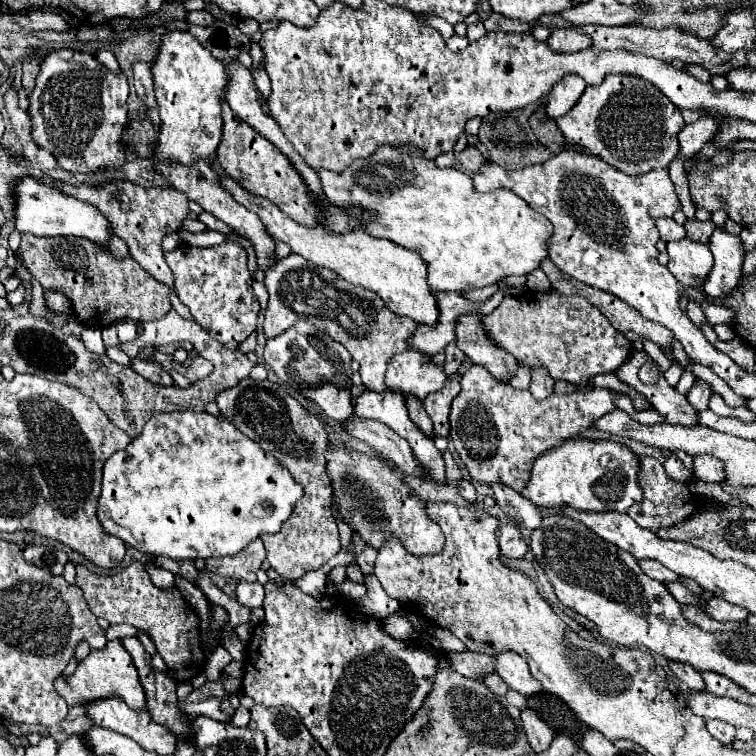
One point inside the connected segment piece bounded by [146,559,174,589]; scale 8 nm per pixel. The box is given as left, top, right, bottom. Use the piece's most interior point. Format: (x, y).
(160, 578)

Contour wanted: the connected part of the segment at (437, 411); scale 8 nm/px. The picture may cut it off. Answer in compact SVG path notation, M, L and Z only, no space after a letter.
M460 371L446 379L444 389L440 389L436 393L430 393L426 397L426 411L428 411L428 415L434 423L434 437L438 437L438 435L448 437L450 405L452 405L452 399L458 395L458 391L460 391Z

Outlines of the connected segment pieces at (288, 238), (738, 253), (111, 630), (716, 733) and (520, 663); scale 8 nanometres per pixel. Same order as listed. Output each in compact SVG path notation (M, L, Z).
M222 175L222 177L224 177L222 183L232 193L232 197L236 197L236 201L242 203L246 209L254 211L264 221L268 233L276 241L284 241L286 245L290 245L292 253L298 253L304 259L338 273L342 279L350 281L354 285L376 291L380 297L384 297L386 305L396 315L410 317L418 325L428 325L428 327L434 327L438 323L440 309L438 309L436 297L432 295L428 281L426 281L428 265L426 265L426 261L422 261L420 255L416 255L408 249L402 249L400 245L396 245L392 241L378 239L364 229L344 233L344 235L330 235L330 233L324 233L322 229L302 227L294 219L290 219L286 213L282 213L272 201L248 193L234 179L230 179L226 175Z
M716 229L708 241L714 255L714 267L708 273L702 289L710 297L726 297L742 277L742 263L746 249L742 239L730 235L726 229Z
M110 625L108 629L106 629L106 637L108 637L108 641L112 641L112 639L122 639L122 637L132 637L132 635L136 635L136 629L134 627L130 627L130 625Z
M708 721L708 723L706 723L706 727L708 727L710 735L712 735L714 739L718 739L720 743L724 743L724 745L730 745L730 743L734 741L736 727L732 727L732 725L724 723L724 721Z
M504 651L504 653L496 653L494 659L496 659L496 663L494 663L496 673L504 679L504 683L510 689L514 689L526 697L542 691L540 683L536 683L532 679L532 675L528 671L528 663L518 653Z

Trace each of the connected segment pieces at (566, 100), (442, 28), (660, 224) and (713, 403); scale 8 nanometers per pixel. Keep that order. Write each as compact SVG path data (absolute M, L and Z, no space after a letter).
M566 73L548 93L546 97L546 113L550 117L560 117L564 113L568 113L576 101L580 99L580 95L584 93L586 83L580 75L574 73Z
M424 13L416 15L416 19L422 21L422 23L426 23L426 25L430 25L430 27L434 27L434 29L438 29L438 33L440 33L444 39L448 39L448 37L454 35L454 27L452 27L448 21L444 21L444 19L438 19L438 17L434 17L434 15L424 15Z
M658 217L656 227L660 231L660 239L664 241L678 241L686 237L686 231L682 225L678 225L672 217Z
M712 393L712 397L710 397L710 409L716 415L720 415L720 417L738 417L742 421L748 421L748 411L746 409L732 409L732 407L728 407L718 393Z

